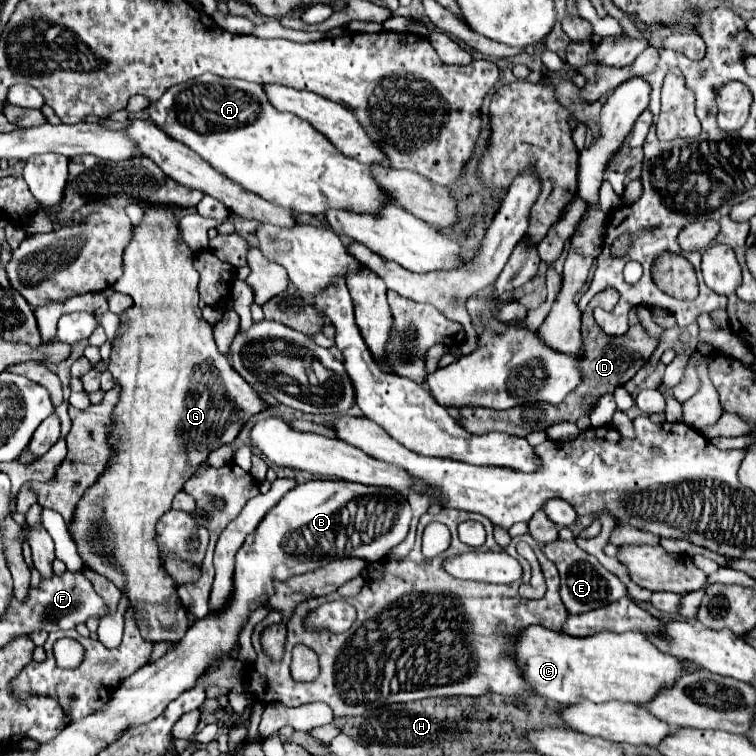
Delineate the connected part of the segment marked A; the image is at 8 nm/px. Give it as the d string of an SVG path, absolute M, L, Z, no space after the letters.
M203 74L169 88L147 108L147 114L153 124L189 146L221 174L297 214L323 216L327 210L349 210L379 216L391 202L369 166L339 152L309 122L275 110L259 84Z

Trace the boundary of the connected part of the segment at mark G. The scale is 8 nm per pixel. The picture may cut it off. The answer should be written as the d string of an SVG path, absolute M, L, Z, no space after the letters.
M167 208L145 210L143 220L133 226L131 242L123 250L123 276L111 286L115 292L129 294L133 298L133 306L119 316L121 326L107 364L115 384L121 386L119 402L113 410L111 434L107 438L113 458L95 486L83 494L69 524L69 536L77 546L77 554L83 558L83 566L107 576L121 592L127 588L127 604L135 612L139 632L151 644L177 644L189 628L187 610L183 610L177 596L177 584L165 572L155 542L157 520L171 508L173 496L207 460L207 456L219 446L231 444L245 422L269 406L259 398L253 386L249 386L233 370L227 356L217 350L213 326L201 316L197 284L199 272L193 268L193 252L179 234L175 214Z

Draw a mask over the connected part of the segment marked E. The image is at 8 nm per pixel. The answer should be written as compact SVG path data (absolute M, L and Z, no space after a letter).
M575 540L571 542L549 542L543 546L545 556L557 566L559 576L561 576L561 600L567 608L569 614L583 614L589 610L595 610L599 606L607 606L623 596L627 596L627 588L619 582L619 578L611 572L607 572L599 560L587 552L583 552Z

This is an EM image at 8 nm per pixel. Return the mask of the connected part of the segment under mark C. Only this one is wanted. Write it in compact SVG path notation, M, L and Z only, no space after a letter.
M531 626L519 634L519 642L515 650L517 650L517 666L525 682L531 684L539 696L557 700L567 706L581 700L591 700L595 704L609 702L609 700L647 704L653 700L655 692L659 694L661 688L673 686L683 676L681 662L667 652L659 652L659 648L653 642L649 642L641 632L623 632L623 634L599 632L587 638L573 638L541 626Z

